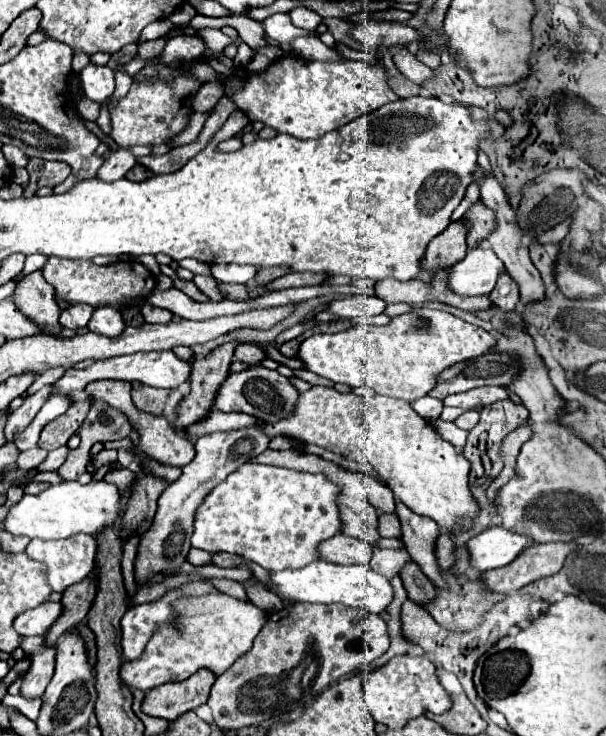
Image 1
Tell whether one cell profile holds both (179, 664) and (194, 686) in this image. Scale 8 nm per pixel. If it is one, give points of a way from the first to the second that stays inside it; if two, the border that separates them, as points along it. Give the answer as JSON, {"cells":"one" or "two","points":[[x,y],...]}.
{"cells":"two","points":[[146,692],[162,684],[186,681],[190,676],[203,669],[210,670],[216,677]]}

